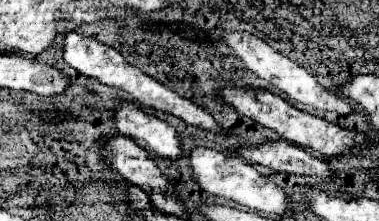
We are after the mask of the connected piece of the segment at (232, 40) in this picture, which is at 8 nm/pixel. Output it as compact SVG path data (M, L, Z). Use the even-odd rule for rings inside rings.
M224 31L224 41L228 47L232 47L232 51L246 63L246 67L256 73L258 77L266 79L268 83L272 83L274 87L278 87L280 91L284 91L290 99L296 99L298 103L302 105L308 105L308 107L314 107L318 111L332 111L332 113L338 113L342 117L354 113L354 107L344 101L342 97L330 93L328 89L324 89L302 65L298 65L296 61L284 57L282 53L274 51L268 43L264 43L262 39L256 39L252 37L250 33L232 33L232 31Z

